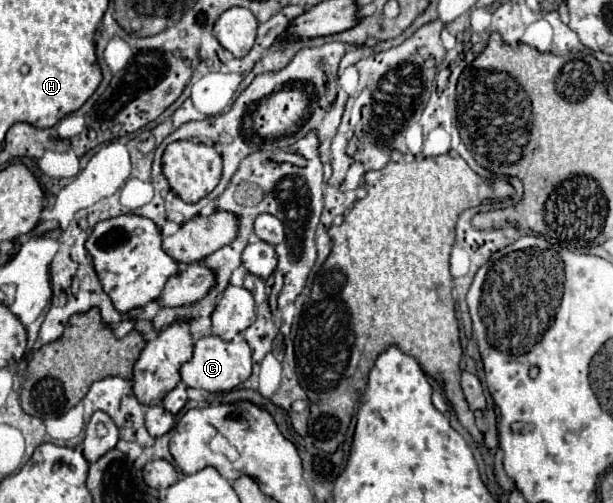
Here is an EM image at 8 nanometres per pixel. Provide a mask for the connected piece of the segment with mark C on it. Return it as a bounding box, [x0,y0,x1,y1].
[180,336,252,392]

